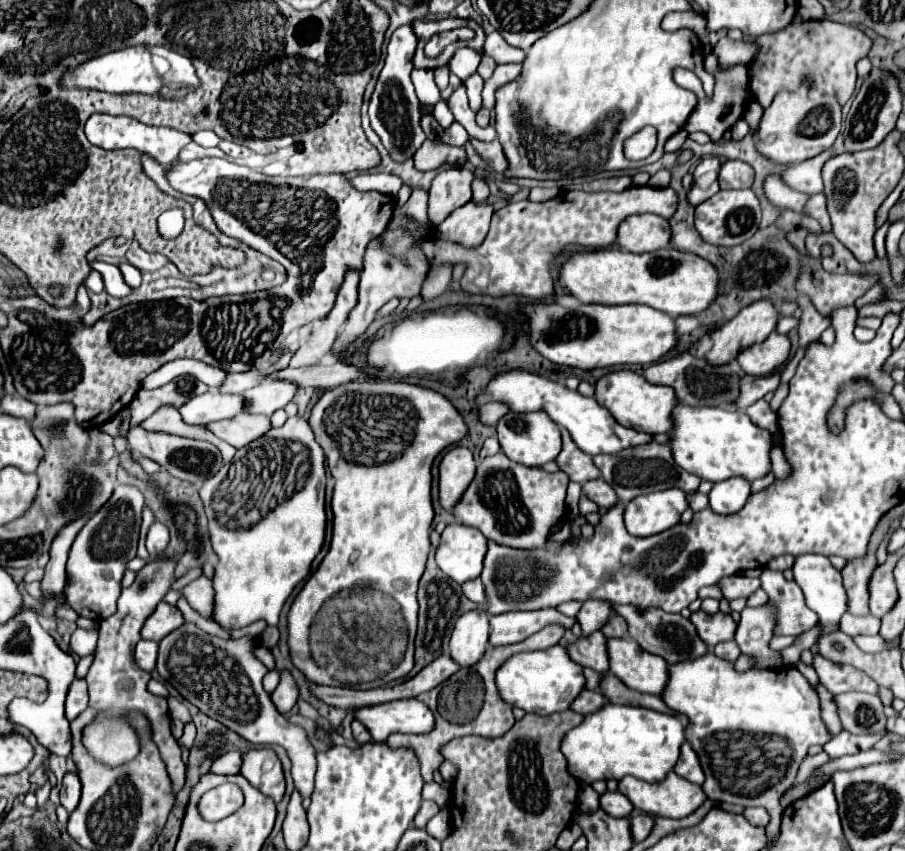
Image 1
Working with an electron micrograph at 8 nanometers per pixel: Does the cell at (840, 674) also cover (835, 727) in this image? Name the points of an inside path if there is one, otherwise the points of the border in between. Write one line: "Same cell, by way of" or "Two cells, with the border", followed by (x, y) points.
Two cells, with the border (819, 682), (822, 682), (822, 685), (825, 685), (828, 688), (828, 691), (831, 691), (835, 696)

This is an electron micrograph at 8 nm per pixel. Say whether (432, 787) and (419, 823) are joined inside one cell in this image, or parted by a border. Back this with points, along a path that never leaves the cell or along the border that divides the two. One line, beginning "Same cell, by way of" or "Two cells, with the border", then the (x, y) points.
Two cells, with the border (423, 800), (435, 801), (438, 804), (439, 810)

